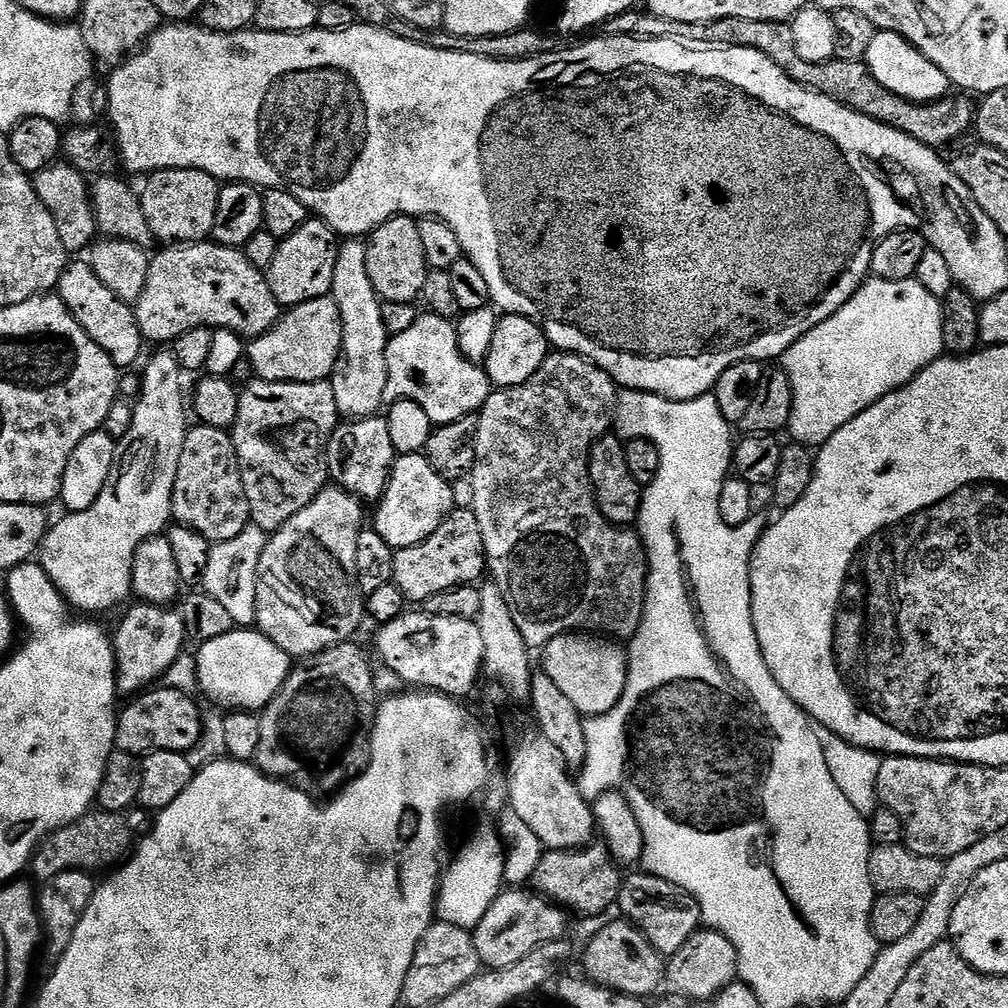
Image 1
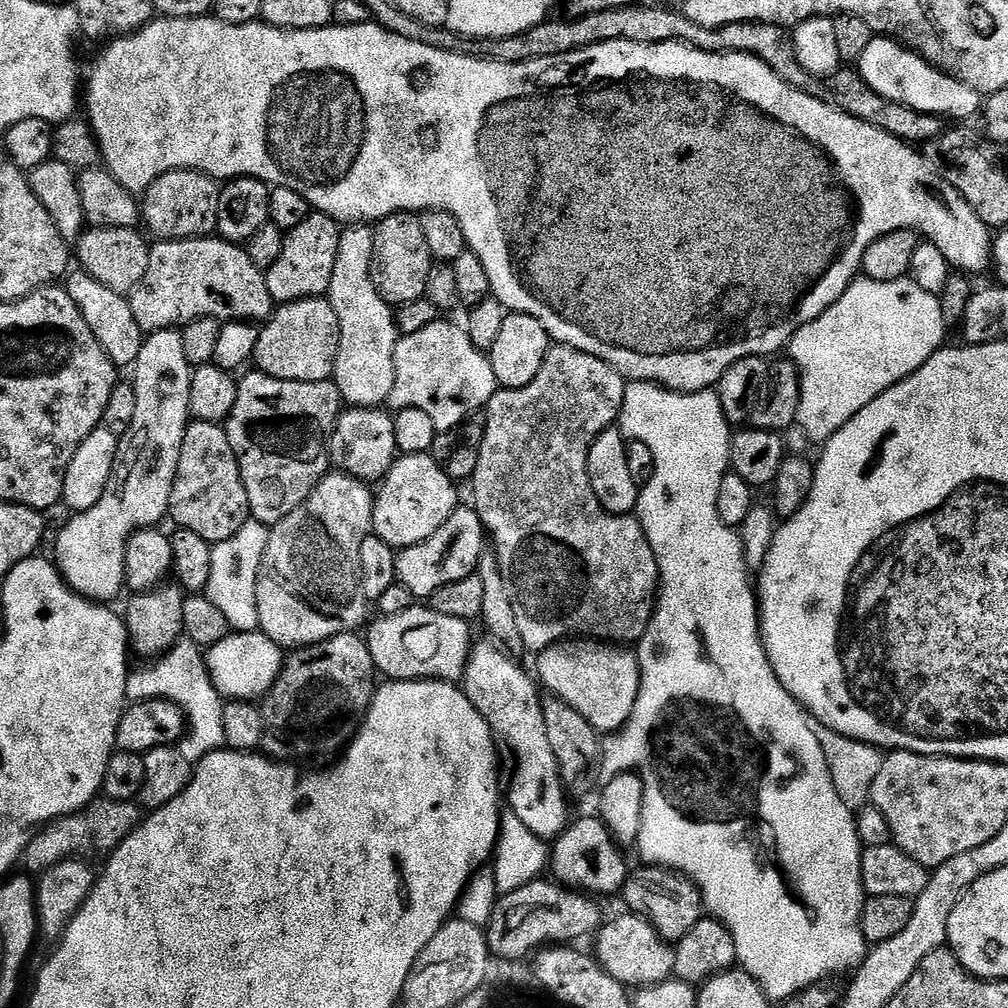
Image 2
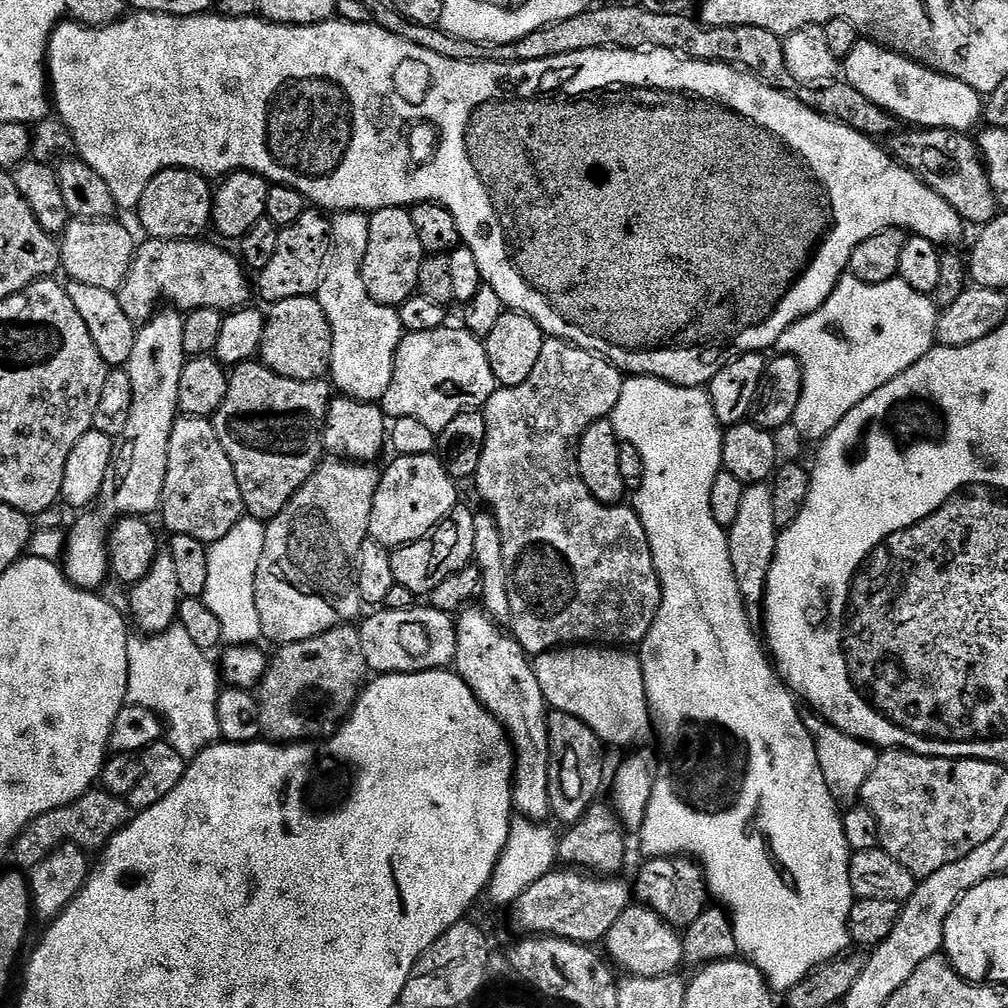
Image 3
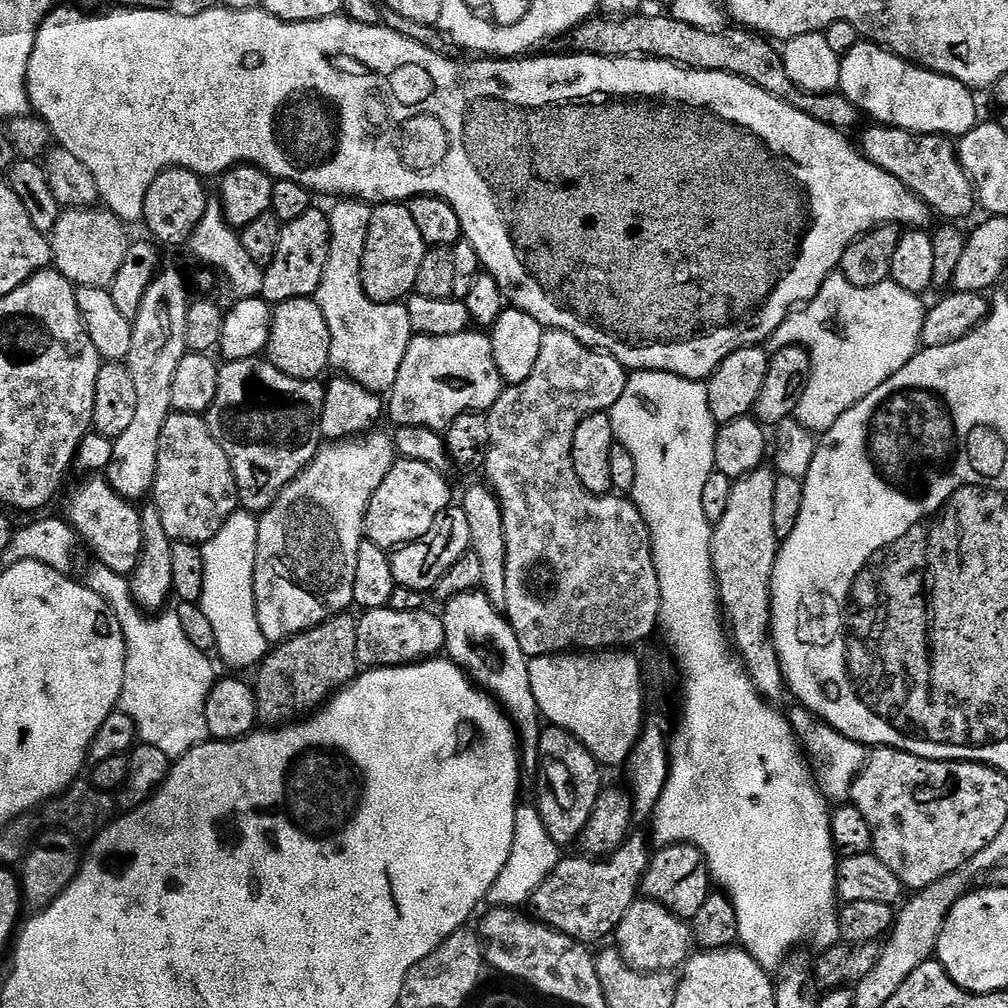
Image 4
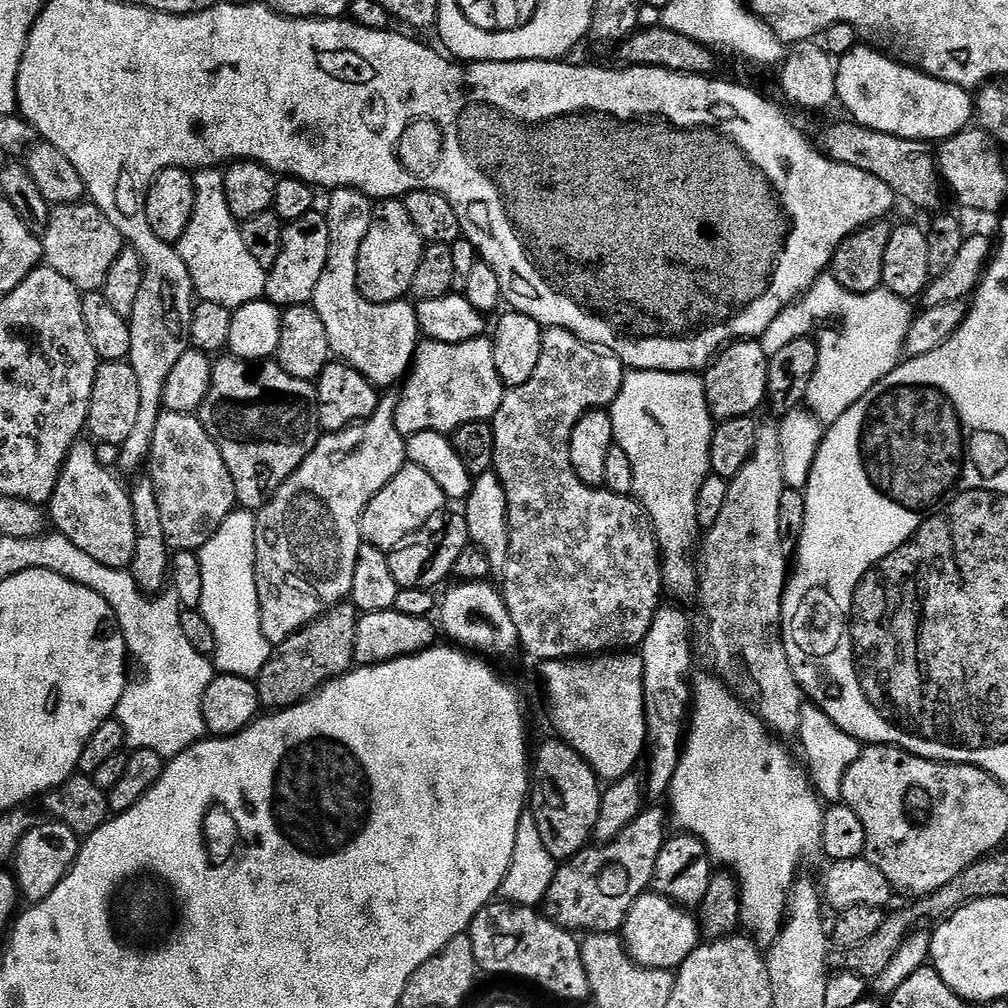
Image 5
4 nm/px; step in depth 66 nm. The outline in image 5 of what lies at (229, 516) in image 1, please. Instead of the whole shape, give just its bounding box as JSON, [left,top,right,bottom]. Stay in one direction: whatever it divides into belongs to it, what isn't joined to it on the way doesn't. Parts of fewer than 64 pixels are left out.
[146,411,237,552]

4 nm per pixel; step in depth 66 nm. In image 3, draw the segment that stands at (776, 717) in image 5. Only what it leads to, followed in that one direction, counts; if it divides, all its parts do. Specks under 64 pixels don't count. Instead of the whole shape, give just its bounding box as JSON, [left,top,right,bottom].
[727,483,778,605]

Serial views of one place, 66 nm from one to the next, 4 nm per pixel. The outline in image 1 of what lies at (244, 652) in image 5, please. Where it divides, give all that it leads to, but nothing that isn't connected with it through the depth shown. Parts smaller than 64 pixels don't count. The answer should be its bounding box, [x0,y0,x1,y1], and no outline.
[202,526,270,626]

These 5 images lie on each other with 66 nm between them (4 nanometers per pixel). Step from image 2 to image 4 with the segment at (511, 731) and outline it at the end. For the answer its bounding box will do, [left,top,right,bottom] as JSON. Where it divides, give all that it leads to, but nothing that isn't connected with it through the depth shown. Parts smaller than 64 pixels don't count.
[443,591,542,773]

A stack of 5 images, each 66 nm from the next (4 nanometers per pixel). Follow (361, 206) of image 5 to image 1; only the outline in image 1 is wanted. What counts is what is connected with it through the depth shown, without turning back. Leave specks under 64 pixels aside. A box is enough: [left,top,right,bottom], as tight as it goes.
[330,238,390,418]

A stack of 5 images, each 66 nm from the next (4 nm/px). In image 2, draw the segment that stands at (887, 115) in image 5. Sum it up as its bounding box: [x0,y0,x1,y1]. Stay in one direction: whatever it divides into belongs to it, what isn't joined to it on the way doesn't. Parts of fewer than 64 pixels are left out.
[856,36,982,122]

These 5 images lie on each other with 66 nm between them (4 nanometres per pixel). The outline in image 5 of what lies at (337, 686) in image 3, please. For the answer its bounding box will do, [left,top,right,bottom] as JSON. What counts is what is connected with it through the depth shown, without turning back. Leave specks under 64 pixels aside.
[254,602,359,710]

